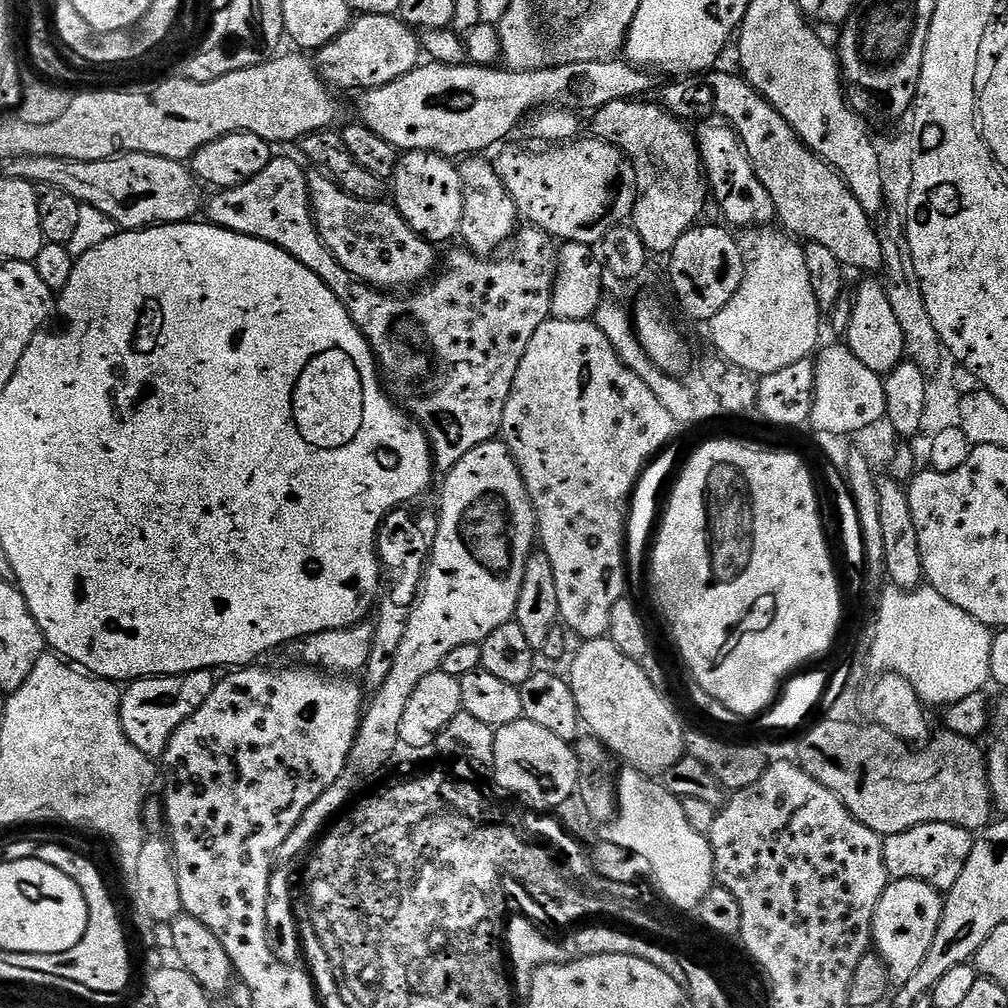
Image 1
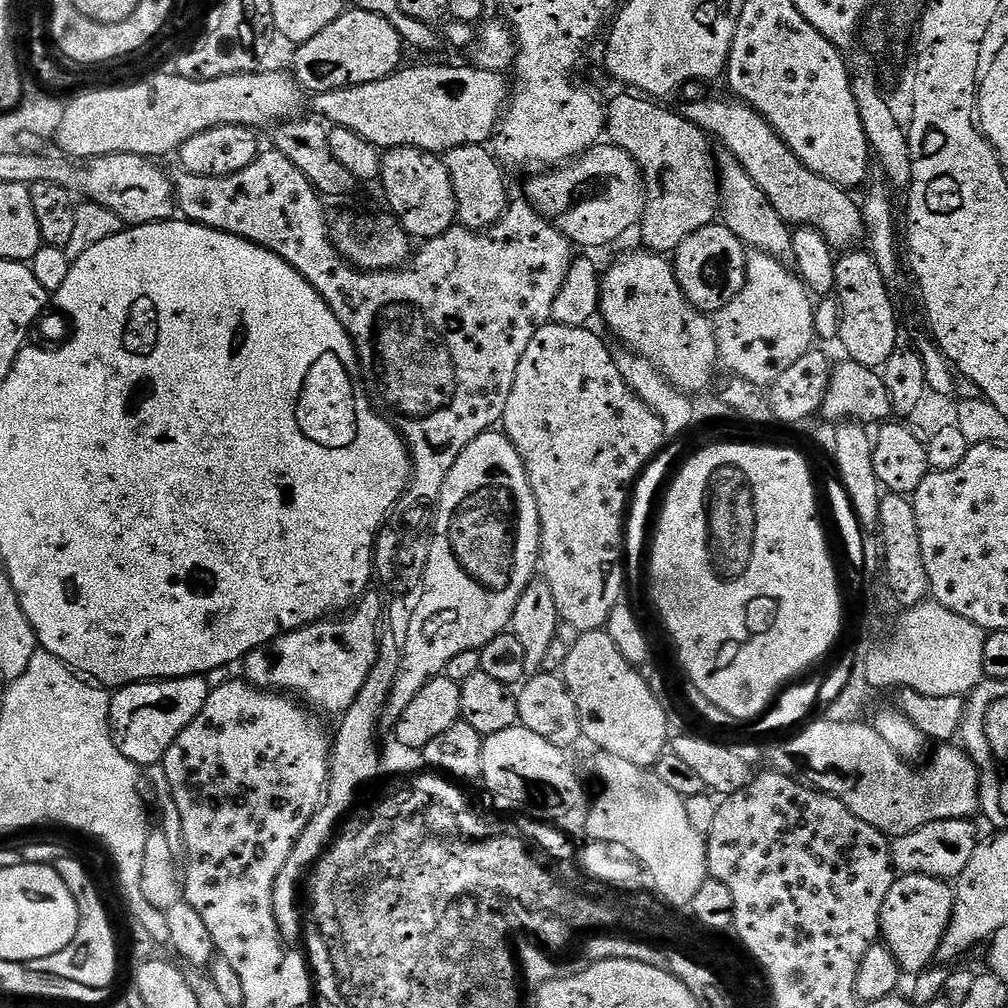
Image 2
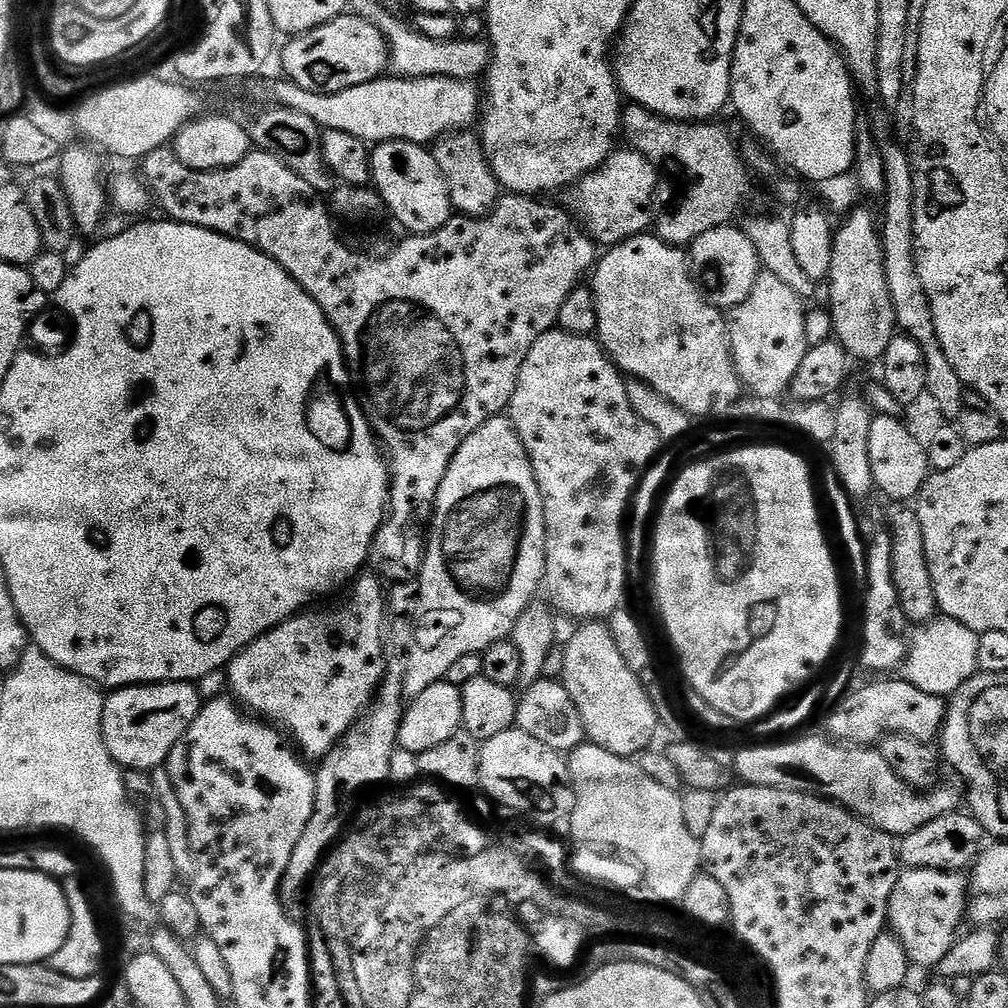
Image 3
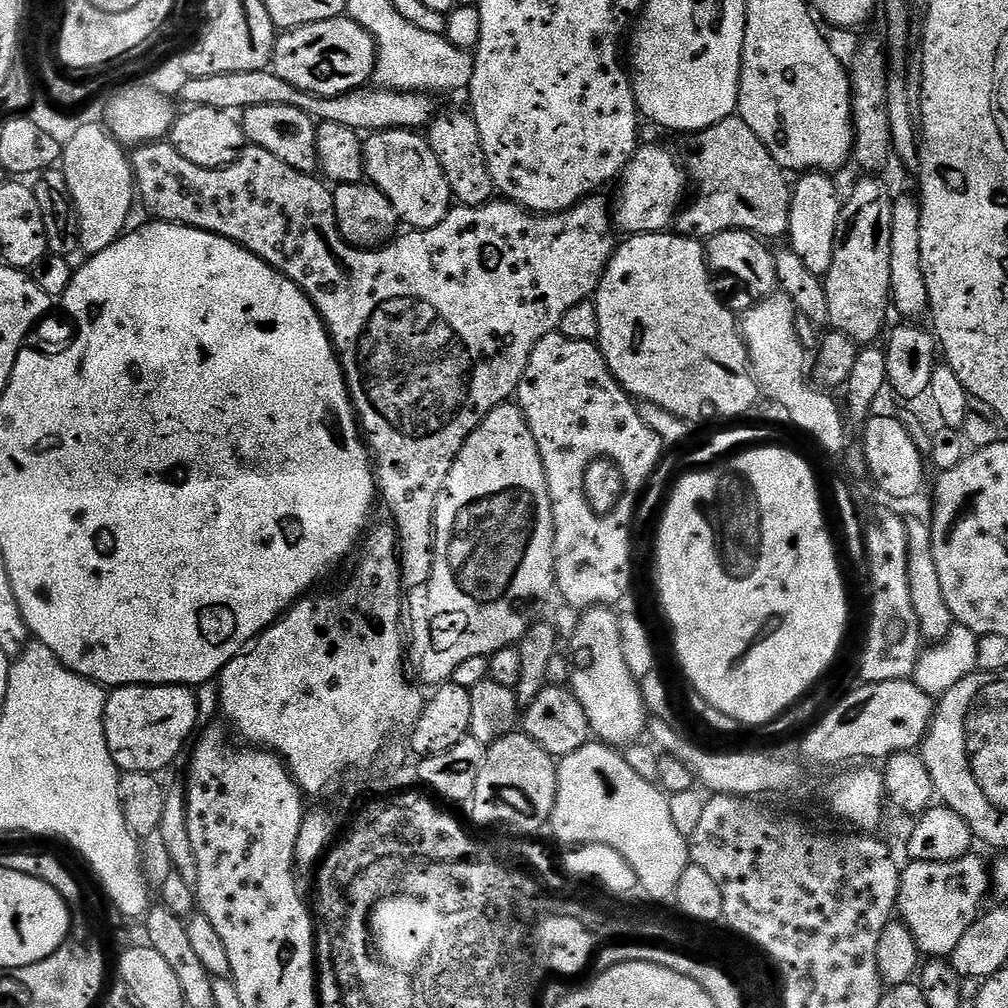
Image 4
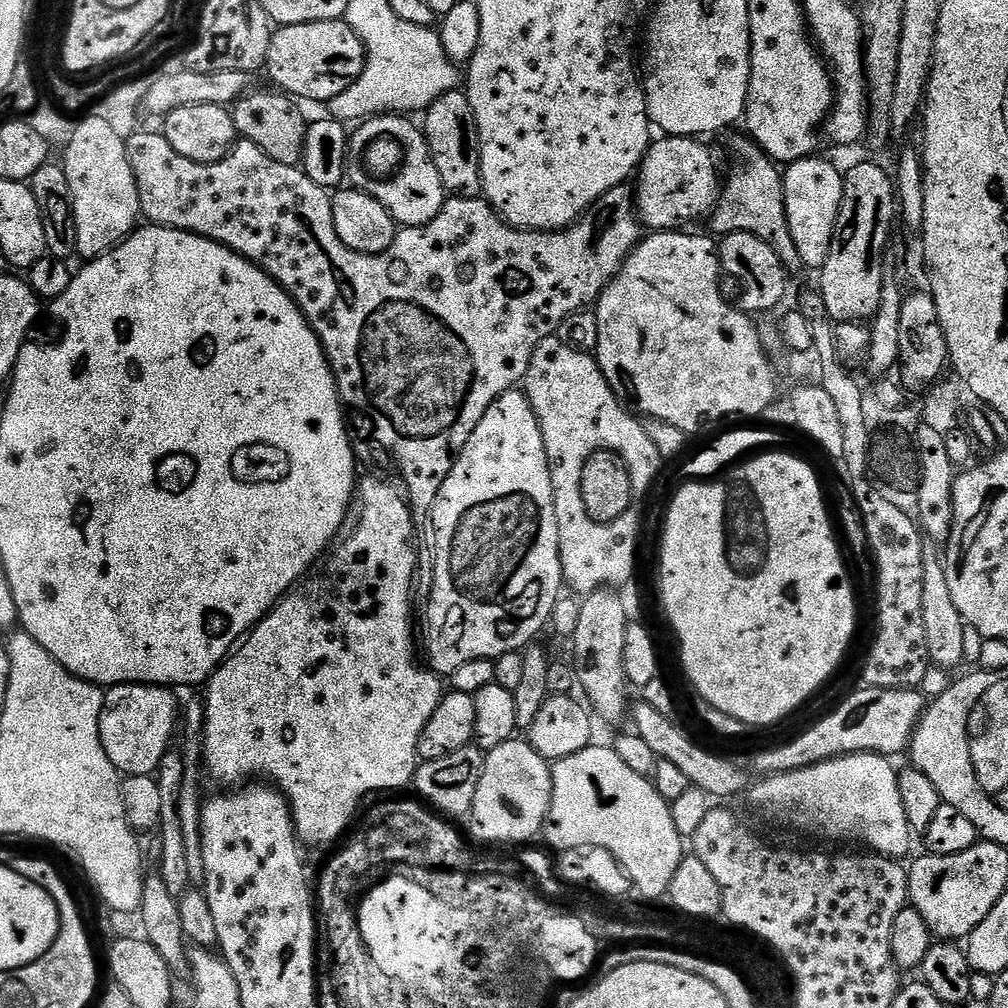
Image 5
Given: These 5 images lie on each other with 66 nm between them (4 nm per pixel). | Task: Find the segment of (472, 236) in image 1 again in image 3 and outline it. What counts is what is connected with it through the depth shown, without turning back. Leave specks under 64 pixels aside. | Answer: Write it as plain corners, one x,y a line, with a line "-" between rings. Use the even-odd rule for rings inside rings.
461,130
449,132
435,141
431,149
438,170
442,170
448,181
448,193
452,199
452,207
461,216
489,216
502,195
502,189
492,172
490,162
484,153
484,141
475,131

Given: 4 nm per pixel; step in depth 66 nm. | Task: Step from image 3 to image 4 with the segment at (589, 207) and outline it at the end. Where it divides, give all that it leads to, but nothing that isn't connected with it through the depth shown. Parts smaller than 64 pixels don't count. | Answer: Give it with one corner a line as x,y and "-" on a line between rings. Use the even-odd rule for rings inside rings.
641,143
618,177
620,193
616,196
616,204
614,200
615,223
619,227
621,224
628,234
665,231
675,221
681,207
684,176
686,180
681,161
679,164
666,149
656,144

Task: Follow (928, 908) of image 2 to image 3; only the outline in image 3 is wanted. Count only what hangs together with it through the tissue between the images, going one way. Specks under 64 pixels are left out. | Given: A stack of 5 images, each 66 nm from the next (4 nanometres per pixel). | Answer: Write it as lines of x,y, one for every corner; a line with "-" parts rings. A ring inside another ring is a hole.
909,868
901,871
894,886
894,894
890,898
888,924
894,935
902,942
904,949
908,951
909,961
915,967
917,964
920,968
935,969
936,964
942,962
946,954
950,954
961,931
960,923
965,923
968,915
968,882
969,877
963,871
943,872
929,868

